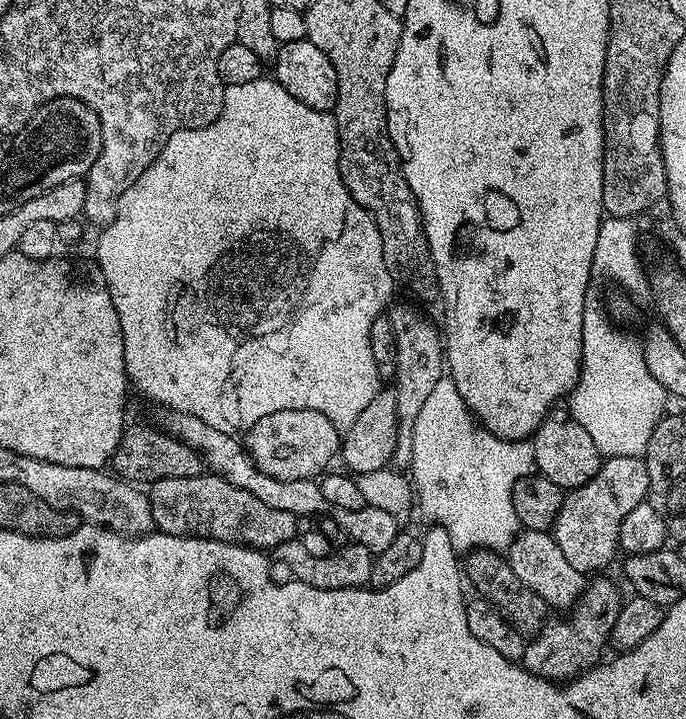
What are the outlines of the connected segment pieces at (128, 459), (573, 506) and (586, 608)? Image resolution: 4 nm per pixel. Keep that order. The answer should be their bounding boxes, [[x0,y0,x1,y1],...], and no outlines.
[[110,424,205,486],[550,456,649,574],[522,574,622,682]]

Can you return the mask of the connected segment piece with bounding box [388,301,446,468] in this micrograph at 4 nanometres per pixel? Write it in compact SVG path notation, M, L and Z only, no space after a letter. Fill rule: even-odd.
M395 301L388 310L388 317L395 332L395 344L398 346L398 366L396 367L396 401L398 402L398 442L395 444L393 463L400 468L409 467L413 458L413 426L422 410L428 395L444 378L446 362L444 342L439 327L430 322L423 312L406 303Z

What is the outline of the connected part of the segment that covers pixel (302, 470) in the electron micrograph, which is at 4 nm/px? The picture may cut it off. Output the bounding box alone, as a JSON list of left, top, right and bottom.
[246,410,342,482]

